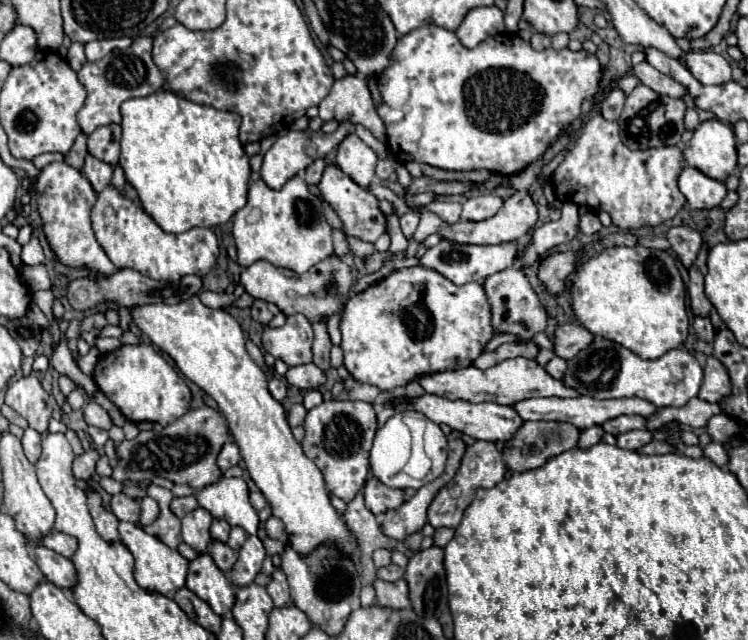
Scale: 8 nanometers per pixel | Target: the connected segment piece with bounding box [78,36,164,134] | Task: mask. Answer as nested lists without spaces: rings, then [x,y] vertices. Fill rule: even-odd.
[[[148,36],[136,38],[126,50],[112,52],[98,62],[86,62],[78,70],[78,80],[88,92],[86,102],[78,112],[78,124],[84,134],[92,134],[98,126],[106,126],[112,122],[120,124],[120,104],[124,100],[154,94],[164,84],[164,78],[152,60],[152,38]]]

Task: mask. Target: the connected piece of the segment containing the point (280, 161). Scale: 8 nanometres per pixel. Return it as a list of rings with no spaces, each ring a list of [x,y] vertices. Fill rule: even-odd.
[[[346,120],[338,126],[338,130],[334,134],[324,134],[322,130],[318,132],[312,132],[312,130],[304,130],[304,132],[286,132],[284,136],[280,136],[272,148],[264,154],[264,162],[262,162],[262,180],[270,186],[270,188],[282,188],[282,184],[286,180],[290,180],[292,176],[296,176],[300,170],[304,170],[306,166],[310,166],[316,158],[324,158],[328,152],[332,152],[348,134],[352,134],[356,130],[356,126]]]

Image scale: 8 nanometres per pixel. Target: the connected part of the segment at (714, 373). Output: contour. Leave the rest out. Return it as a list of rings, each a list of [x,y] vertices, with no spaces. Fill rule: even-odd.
[[[708,356],[704,368],[704,382],[700,386],[698,398],[706,402],[722,402],[730,394],[732,394],[732,382],[724,364],[714,356]]]

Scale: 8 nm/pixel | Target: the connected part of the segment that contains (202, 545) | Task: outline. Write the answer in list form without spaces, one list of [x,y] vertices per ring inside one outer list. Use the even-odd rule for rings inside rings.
[[[196,508],[194,512],[186,514],[182,518],[182,540],[192,546],[196,552],[206,552],[208,544],[210,544],[210,528],[212,516],[208,510],[204,508]]]

